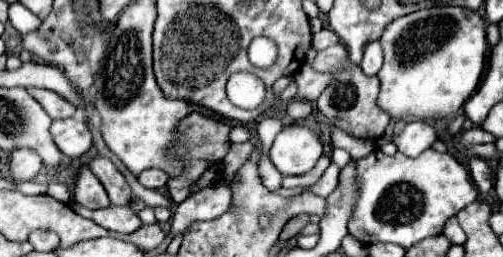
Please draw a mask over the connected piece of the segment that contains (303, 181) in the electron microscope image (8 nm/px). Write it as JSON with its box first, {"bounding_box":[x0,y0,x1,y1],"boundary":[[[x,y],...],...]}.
{"bounding_box":[281,157,329,187],"boundary":[[[321,157],[319,161],[317,161],[317,165],[309,171],[309,173],[305,173],[305,175],[297,175],[297,177],[283,177],[283,181],[281,181],[281,187],[313,187],[319,179],[321,179],[321,175],[325,173],[325,169],[329,167],[329,157]]]}

